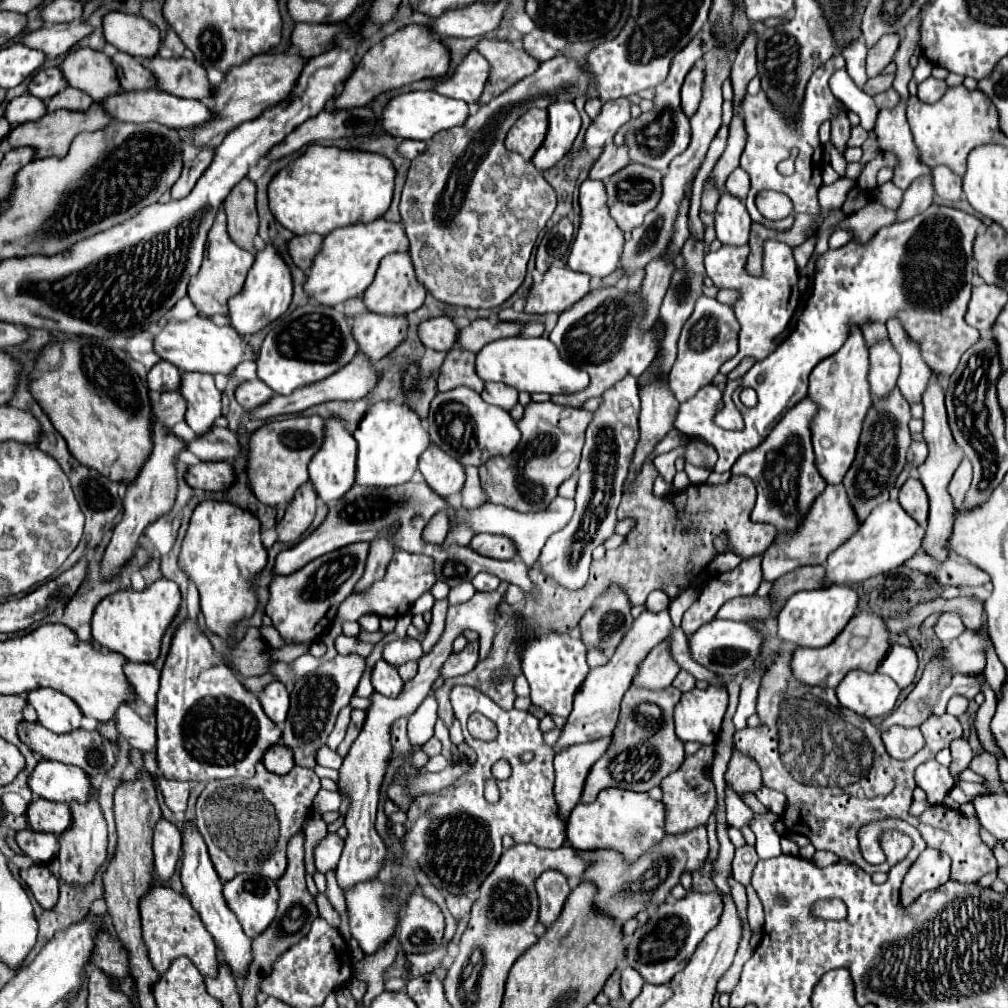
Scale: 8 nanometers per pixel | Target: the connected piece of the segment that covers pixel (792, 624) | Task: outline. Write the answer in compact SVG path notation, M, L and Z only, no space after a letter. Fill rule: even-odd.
M834 585L828 589L794 593L778 615L778 637L798 647L826 647L854 617L856 609L858 609L858 595L848 585Z

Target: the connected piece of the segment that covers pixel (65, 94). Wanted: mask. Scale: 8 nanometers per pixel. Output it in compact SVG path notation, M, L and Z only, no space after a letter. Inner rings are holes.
M66 87L60 93L56 93L50 101L48 101L48 111L58 111L58 109L68 109L68 111L86 111L92 105L92 97L88 97L88 93L82 93L80 89L74 87Z

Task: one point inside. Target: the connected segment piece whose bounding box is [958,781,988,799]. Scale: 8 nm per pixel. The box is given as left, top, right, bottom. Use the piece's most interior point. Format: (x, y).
(971, 789)

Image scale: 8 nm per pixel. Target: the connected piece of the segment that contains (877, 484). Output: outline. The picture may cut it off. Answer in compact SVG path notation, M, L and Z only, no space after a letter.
M894 389L886 397L886 401L874 399L874 407L870 409L870 413L864 421L856 459L844 477L844 487L846 487L848 499L850 499L852 509L856 511L856 517L860 523L868 517L868 513L874 507L888 501L888 489L894 485L896 477L900 475L900 471L906 465L906 453L912 443L910 431L908 431L910 419L912 419L910 405L904 401L904 397L900 397L898 389Z

